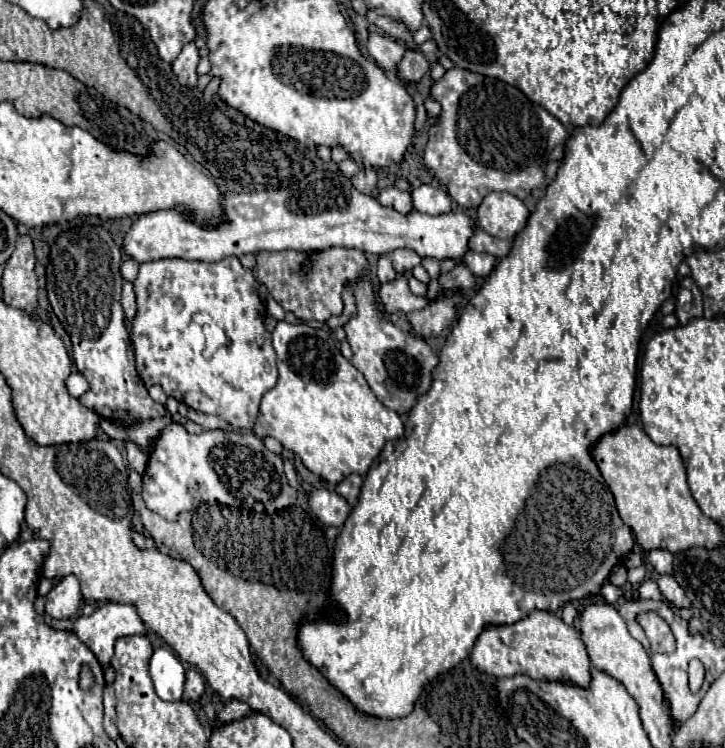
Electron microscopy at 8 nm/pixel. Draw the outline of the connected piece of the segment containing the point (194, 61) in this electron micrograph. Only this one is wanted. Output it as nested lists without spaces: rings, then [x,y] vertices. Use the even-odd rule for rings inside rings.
[[[191,41],[183,47],[183,51],[179,53],[179,57],[173,61],[173,73],[177,75],[181,85],[187,87],[195,87],[197,85],[197,65],[199,65],[199,49],[197,45]]]

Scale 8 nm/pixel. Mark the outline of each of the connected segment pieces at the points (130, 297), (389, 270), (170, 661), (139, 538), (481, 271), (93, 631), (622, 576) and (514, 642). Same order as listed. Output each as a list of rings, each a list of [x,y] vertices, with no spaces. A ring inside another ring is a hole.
[[[125,281],[127,285],[123,285],[123,295],[121,295],[121,305],[125,311],[125,317],[131,321],[137,315],[137,303],[135,303],[135,289],[133,285],[129,285],[129,281]]]
[[[383,255],[377,263],[377,279],[379,279],[379,283],[389,283],[389,281],[397,279],[397,271],[391,267],[391,261],[387,255]]]
[[[161,647],[155,649],[149,663],[149,673],[155,691],[163,701],[181,701],[185,689],[185,667],[173,651]]]
[[[131,529],[131,539],[133,539],[135,547],[137,547],[137,549],[141,549],[141,551],[157,549],[157,547],[155,547],[155,541],[153,541],[151,537],[145,537],[143,533],[139,533],[139,531],[135,531],[135,529]]]
[[[469,251],[463,261],[475,277],[483,277],[483,279],[487,279],[497,265],[497,257],[489,257],[487,253],[477,253],[477,251]]]
[[[105,603],[91,615],[79,617],[73,623],[73,633],[95,653],[101,665],[109,665],[115,641],[145,633],[145,625],[133,605]]]
[[[617,565],[617,567],[611,571],[609,583],[611,583],[611,585],[617,585],[617,587],[621,587],[621,585],[627,583],[627,569],[625,569],[625,565]]]
[[[533,611],[513,625],[487,627],[471,651],[471,663],[495,677],[527,675],[533,681],[563,681],[583,689],[589,687],[593,669],[581,633],[547,611]]]

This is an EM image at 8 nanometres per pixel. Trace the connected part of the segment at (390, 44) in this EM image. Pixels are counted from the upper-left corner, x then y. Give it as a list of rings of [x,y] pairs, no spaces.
[[[369,35],[369,41],[367,41],[367,51],[369,51],[369,57],[391,77],[399,77],[399,61],[403,59],[403,53],[405,53],[405,47],[391,39],[391,37],[383,37],[383,35]]]

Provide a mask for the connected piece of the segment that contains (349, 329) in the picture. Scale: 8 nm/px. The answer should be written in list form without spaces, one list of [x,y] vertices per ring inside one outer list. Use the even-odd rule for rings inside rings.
[[[329,247],[317,253],[303,251],[281,251],[281,253],[257,253],[255,255],[255,277],[267,287],[269,295],[281,303],[285,311],[291,311],[297,319],[303,321],[327,321],[333,315],[343,313],[343,289],[349,287],[355,297],[357,315],[353,315],[345,325],[347,341],[353,349],[353,365],[363,373],[373,395],[391,411],[403,415],[407,413],[421,393],[429,391],[431,371],[437,365],[437,355],[431,347],[395,327],[377,305],[375,283],[369,275],[367,257],[359,249]],[[307,261],[311,265],[307,267]]]

